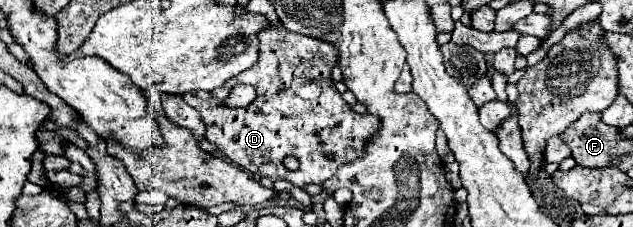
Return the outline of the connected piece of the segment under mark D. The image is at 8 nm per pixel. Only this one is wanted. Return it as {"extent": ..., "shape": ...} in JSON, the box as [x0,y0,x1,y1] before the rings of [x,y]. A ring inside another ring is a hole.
{"extent":[182,23,378,187],"shape":[[[282,23],[272,27],[268,25],[258,33],[260,39],[260,57],[258,61],[242,71],[242,75],[236,75],[234,79],[226,81],[222,87],[210,91],[210,93],[186,93],[182,99],[192,105],[194,109],[200,111],[202,121],[206,123],[206,139],[218,147],[218,151],[228,157],[232,163],[240,165],[242,169],[250,173],[258,173],[260,177],[268,177],[272,181],[284,179],[290,181],[296,187],[302,187],[306,183],[322,183],[330,179],[336,173],[336,167],[342,163],[356,159],[358,155],[364,155],[364,143],[378,131],[378,117],[374,115],[358,115],[338,93],[330,79],[330,71],[336,65],[336,47],[332,43],[326,43],[322,39],[290,33]],[[236,83],[250,83],[258,87],[258,99],[246,107],[246,109],[226,109],[222,107],[222,101],[230,93],[230,89]],[[332,153],[334,157],[328,159],[326,155]],[[284,157],[296,157],[298,159],[298,169],[288,171],[282,167]]]}

